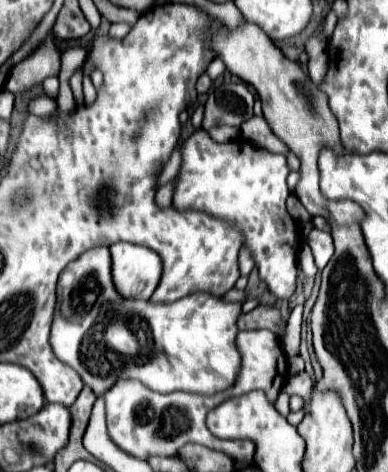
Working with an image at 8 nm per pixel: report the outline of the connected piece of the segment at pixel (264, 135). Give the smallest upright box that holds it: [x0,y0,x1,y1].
[241,117,287,155]

